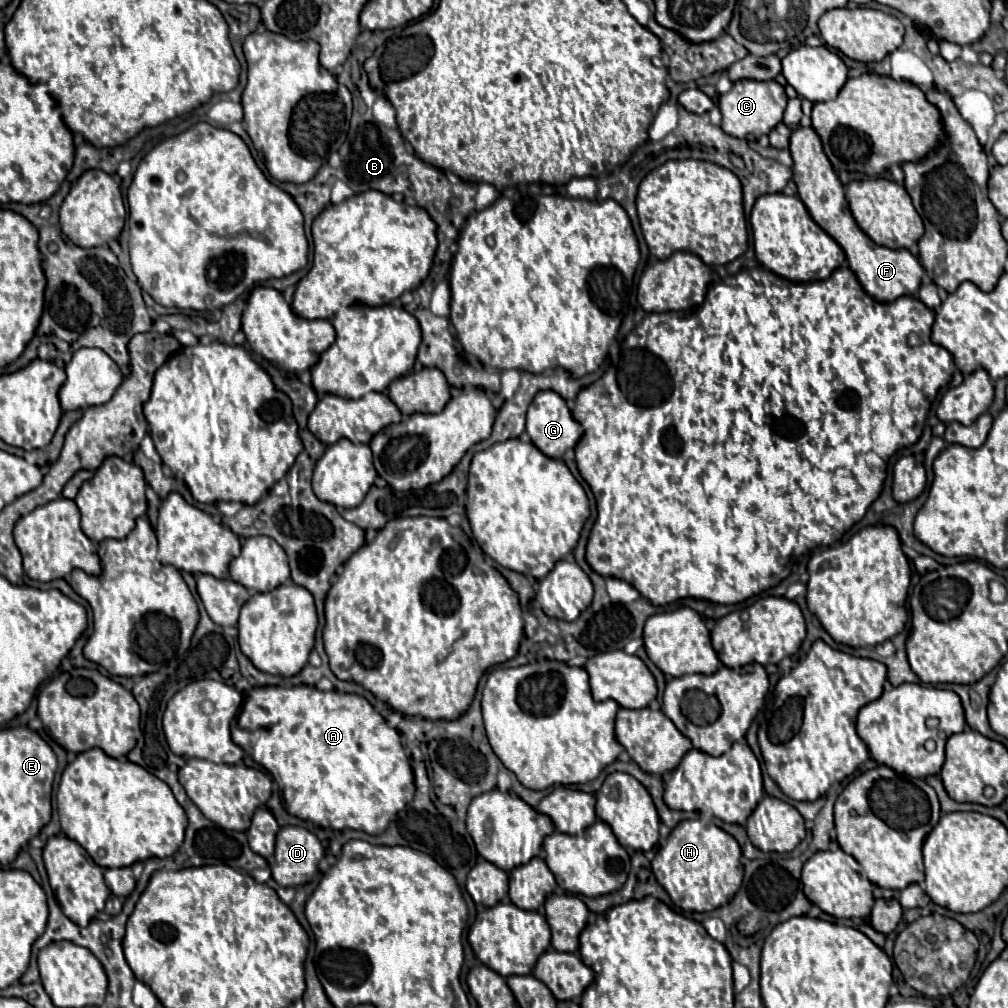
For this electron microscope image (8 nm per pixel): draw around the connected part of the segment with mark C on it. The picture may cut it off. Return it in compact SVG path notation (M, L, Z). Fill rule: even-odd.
M739 80L733 84L733 88L727 94L719 96L719 110L723 114L721 128L735 138L769 134L777 124L783 122L785 106L787 106L787 94L783 86L779 86L775 80L769 82Z

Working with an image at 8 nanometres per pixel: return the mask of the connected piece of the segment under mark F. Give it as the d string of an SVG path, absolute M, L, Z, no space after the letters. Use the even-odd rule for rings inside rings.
M801 126L791 132L791 142L789 142L789 152L793 156L793 180L797 184L799 198L807 206L811 218L829 234L833 236L839 246L843 248L849 268L855 272L859 278L861 286L869 292L879 302L893 302L901 296L913 296L919 290L919 284L923 280L923 266L919 260L909 252L909 250L889 250L879 244L875 244L853 220L847 200L845 200L845 190L843 184L839 182L829 158L823 152L821 140L817 132L811 126Z

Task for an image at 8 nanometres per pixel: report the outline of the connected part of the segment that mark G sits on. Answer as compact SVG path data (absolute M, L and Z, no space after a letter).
M539 392L529 410L527 410L527 434L531 438L531 442L545 454L551 456L555 460L559 460L569 448L575 448L575 444L579 442L579 438L583 436L583 428L579 422L573 420L565 400L557 394L557 392Z

